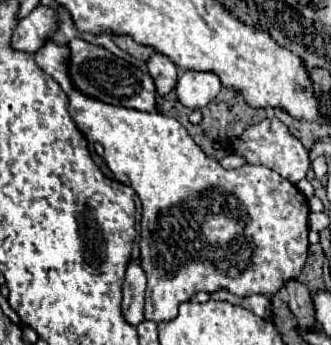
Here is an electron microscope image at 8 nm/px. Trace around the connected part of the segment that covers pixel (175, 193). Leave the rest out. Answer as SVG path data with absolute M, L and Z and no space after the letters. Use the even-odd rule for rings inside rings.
M46 42L36 54L36 64L46 72L50 74L58 84L60 88L68 94L70 98L70 116L74 118L78 130L82 130L82 134L90 140L90 142L100 142L104 146L104 160L108 164L108 168L112 170L114 178L126 186L130 186L142 200L142 240L140 240L140 256L144 260L144 272L146 272L146 278L148 278L148 288L146 288L146 306L144 306L144 318L146 320L154 320L154 322L168 322L168 320L174 320L178 316L178 306L182 302L188 302L190 296L194 296L196 292L214 292L214 290L220 290L220 288L226 288L238 296L246 296L246 294L264 294L264 296L272 296L276 290L280 290L284 286L286 280L290 278L296 278L298 272L304 268L304 262L306 262L306 254L308 254L308 214L310 214L310 208L308 208L308 202L306 202L306 196L292 184L292 182L286 182L278 172L266 168L266 166L252 166L252 164L246 164L246 166L240 166L236 170L226 170L222 168L216 160L208 158L200 146L190 138L190 134L186 132L186 128L172 116L166 116L166 114L160 114L160 112L140 112L140 110L130 110L130 108L124 108L124 106L110 106L106 102L98 102L98 98L86 98L86 94L78 94L78 90L74 90L74 84L70 82L70 74L66 70L66 62L70 62L70 48L64 46L64 44L56 44L56 42Z

